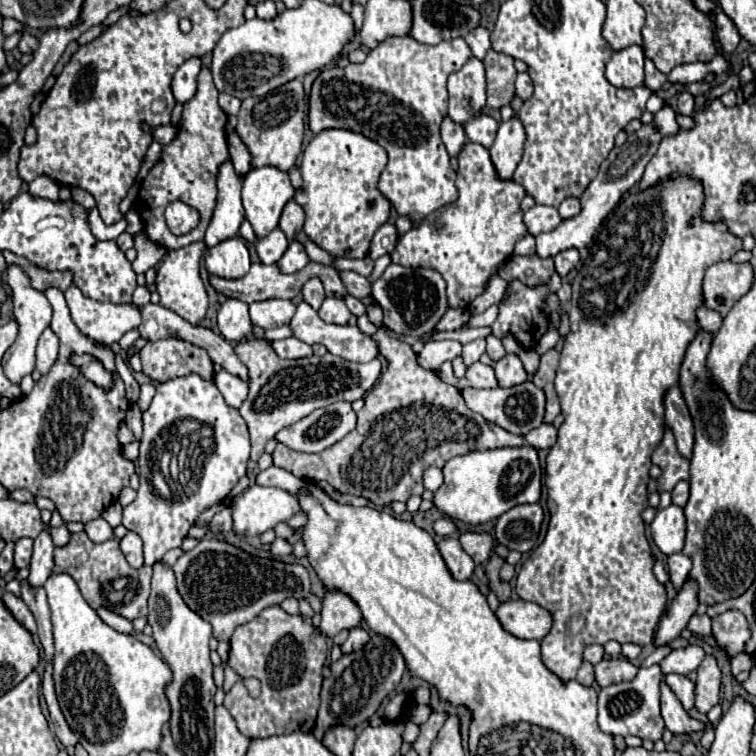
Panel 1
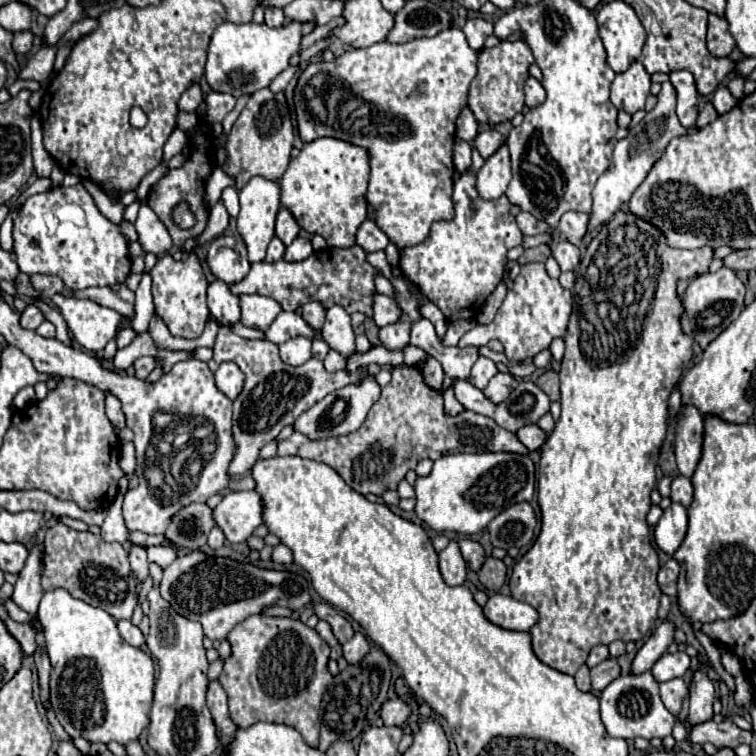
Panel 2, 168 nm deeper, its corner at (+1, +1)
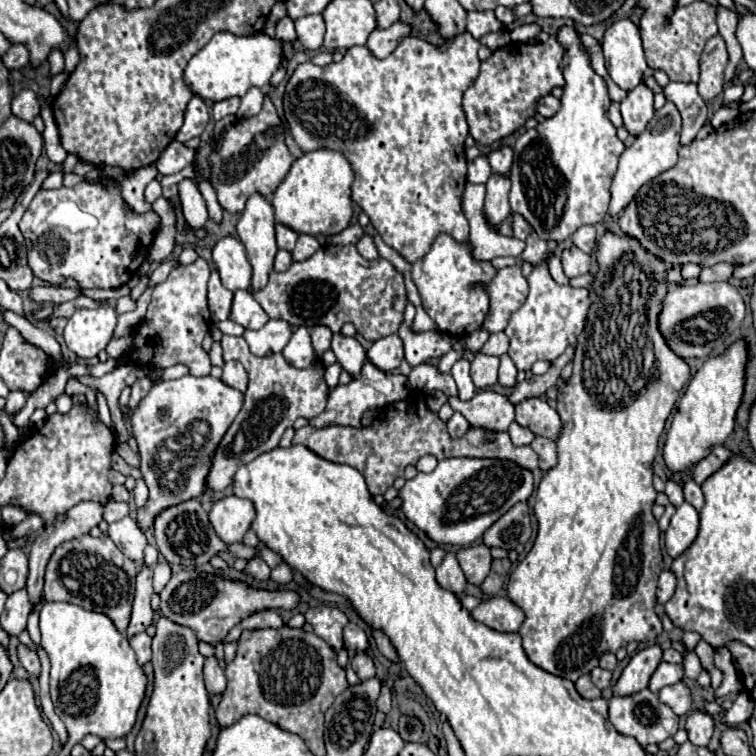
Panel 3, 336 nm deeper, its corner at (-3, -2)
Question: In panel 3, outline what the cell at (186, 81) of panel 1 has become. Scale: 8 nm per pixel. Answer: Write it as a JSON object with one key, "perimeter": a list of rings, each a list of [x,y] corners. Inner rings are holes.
{"perimeter":[[[192,97],[188,103],[188,109],[184,113],[184,125],[176,135],[176,141],[188,141],[192,137],[200,137],[204,127],[208,123],[208,107],[200,97]]]}

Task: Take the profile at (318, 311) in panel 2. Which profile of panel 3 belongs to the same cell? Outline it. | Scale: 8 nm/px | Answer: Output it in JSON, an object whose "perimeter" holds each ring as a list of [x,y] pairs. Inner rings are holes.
{"perimeter":[[[314,325],[314,327],[310,327],[310,335],[312,335],[312,345],[314,345],[316,355],[320,355],[322,351],[330,349],[332,331],[326,325]]]}

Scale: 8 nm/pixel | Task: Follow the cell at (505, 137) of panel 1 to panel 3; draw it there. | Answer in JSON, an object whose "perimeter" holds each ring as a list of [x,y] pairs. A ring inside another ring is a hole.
{"perimeter":[[[494,173],[486,183],[486,203],[484,213],[492,225],[500,225],[510,215],[510,181],[504,175]]]}

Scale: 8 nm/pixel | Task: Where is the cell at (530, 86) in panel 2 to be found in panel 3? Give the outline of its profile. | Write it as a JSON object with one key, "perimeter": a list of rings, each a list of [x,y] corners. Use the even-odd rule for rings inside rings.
{"perimeter":[[[544,95],[538,101],[538,113],[542,117],[552,117],[558,111],[558,107],[560,107],[560,101],[554,95]]]}

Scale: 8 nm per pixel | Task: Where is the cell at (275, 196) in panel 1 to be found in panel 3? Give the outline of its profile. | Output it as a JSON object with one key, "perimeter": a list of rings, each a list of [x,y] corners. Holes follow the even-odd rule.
{"perimeter":[[[254,193],[238,219],[238,237],[246,247],[248,261],[254,269],[252,275],[252,287],[260,289],[266,285],[268,275],[272,271],[274,255],[278,251],[276,237],[274,237],[274,207],[272,203],[260,195]]]}

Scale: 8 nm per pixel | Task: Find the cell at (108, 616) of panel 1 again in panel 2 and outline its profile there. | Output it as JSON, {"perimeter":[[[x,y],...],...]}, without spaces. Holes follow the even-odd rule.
{"perimeter":[[[120,620],[118,622],[118,630],[120,630],[120,636],[134,648],[140,648],[144,644],[144,634],[140,632],[138,626],[134,626],[130,620]]]}

